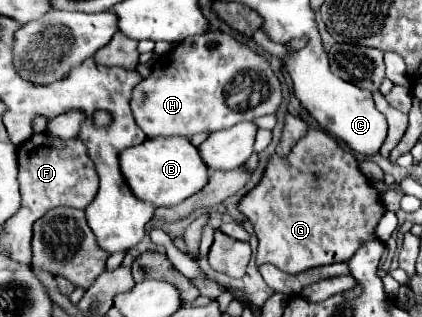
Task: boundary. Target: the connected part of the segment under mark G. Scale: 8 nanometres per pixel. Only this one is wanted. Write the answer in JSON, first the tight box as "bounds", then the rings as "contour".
{"bounds":[238,125,386,273],"contour":[[[310,125],[308,133],[300,139],[300,143],[296,143],[296,147],[292,147],[290,155],[272,155],[268,159],[260,183],[238,201],[238,211],[252,221],[260,239],[256,253],[258,265],[272,263],[286,273],[302,273],[320,265],[346,263],[352,259],[356,249],[360,249],[360,243],[378,239],[376,225],[386,213],[386,207],[376,187],[372,187],[370,179],[362,173],[354,153],[340,147],[324,131]]]}

